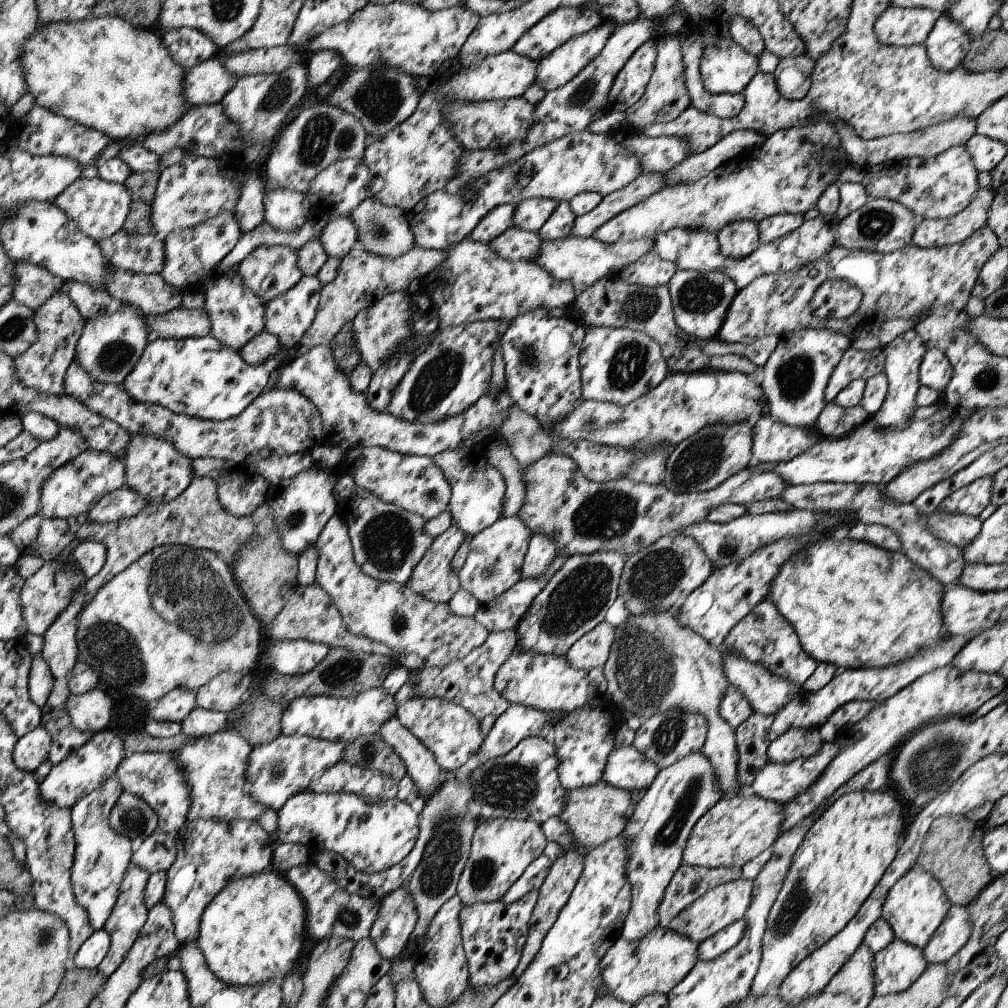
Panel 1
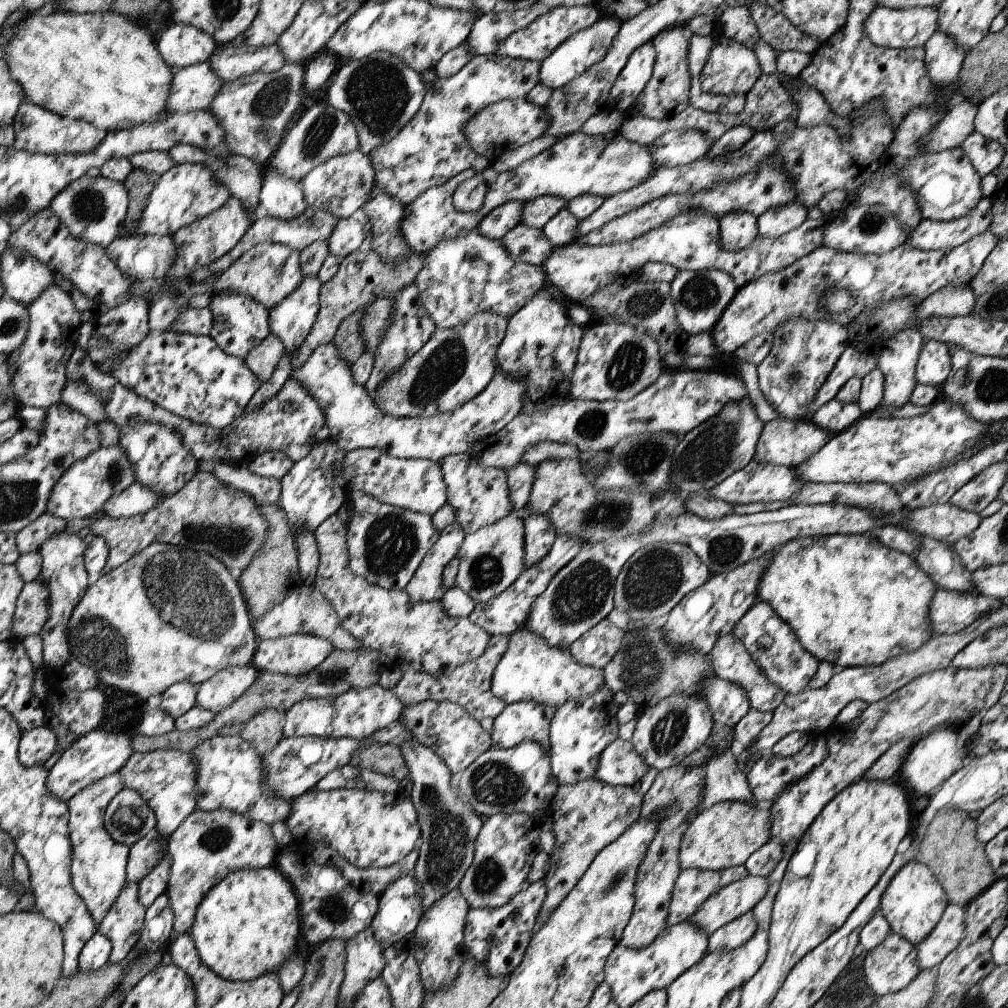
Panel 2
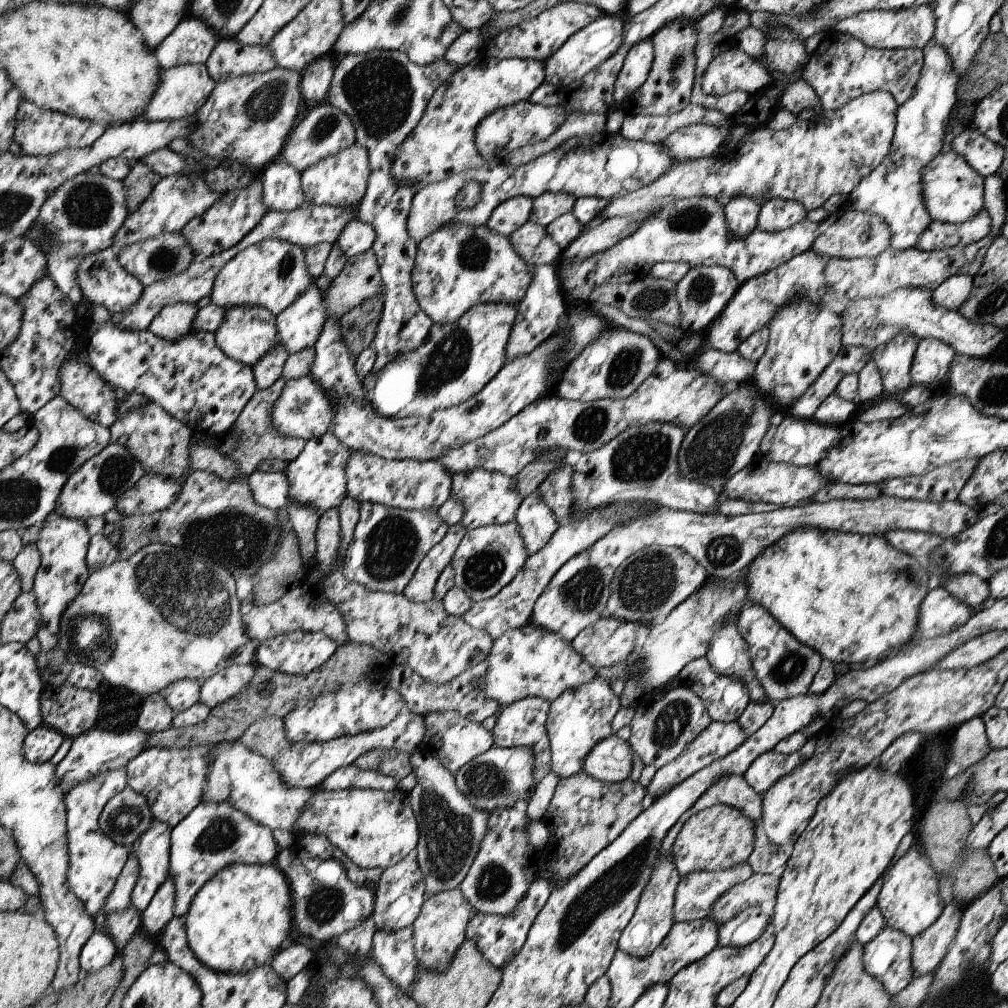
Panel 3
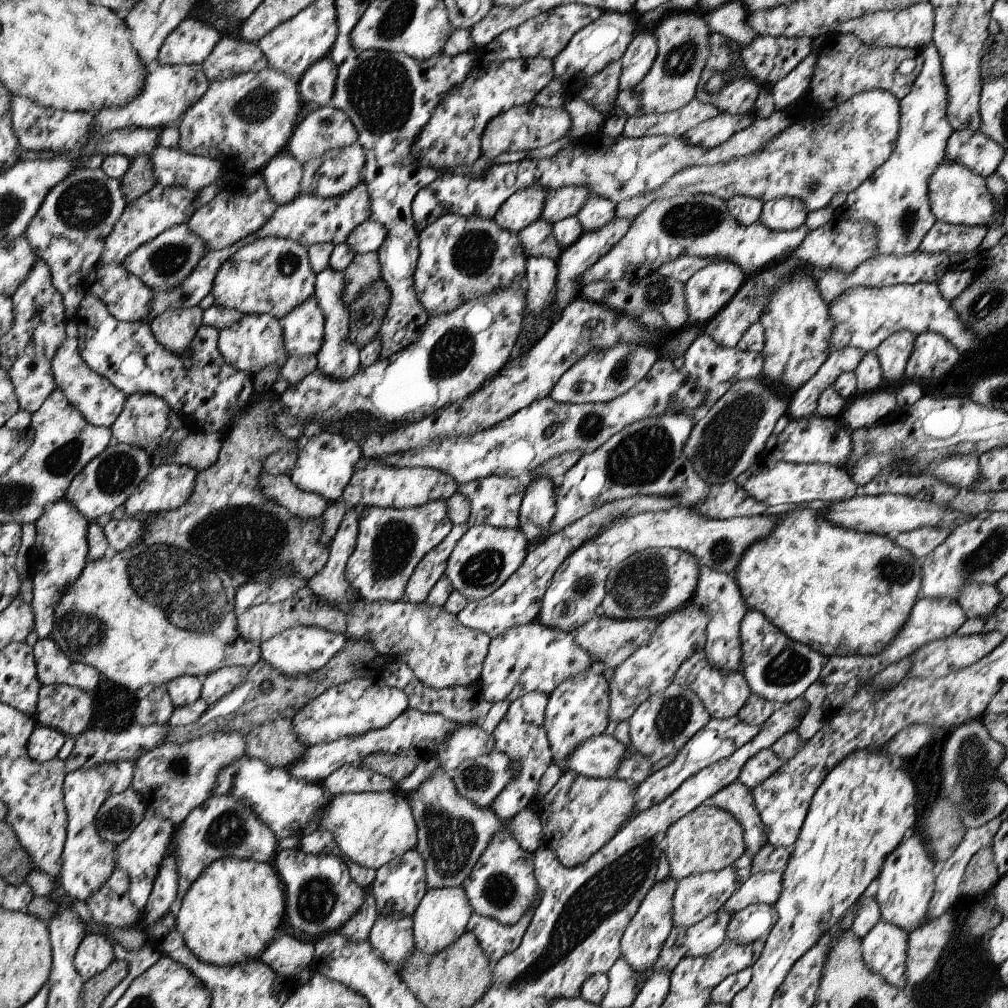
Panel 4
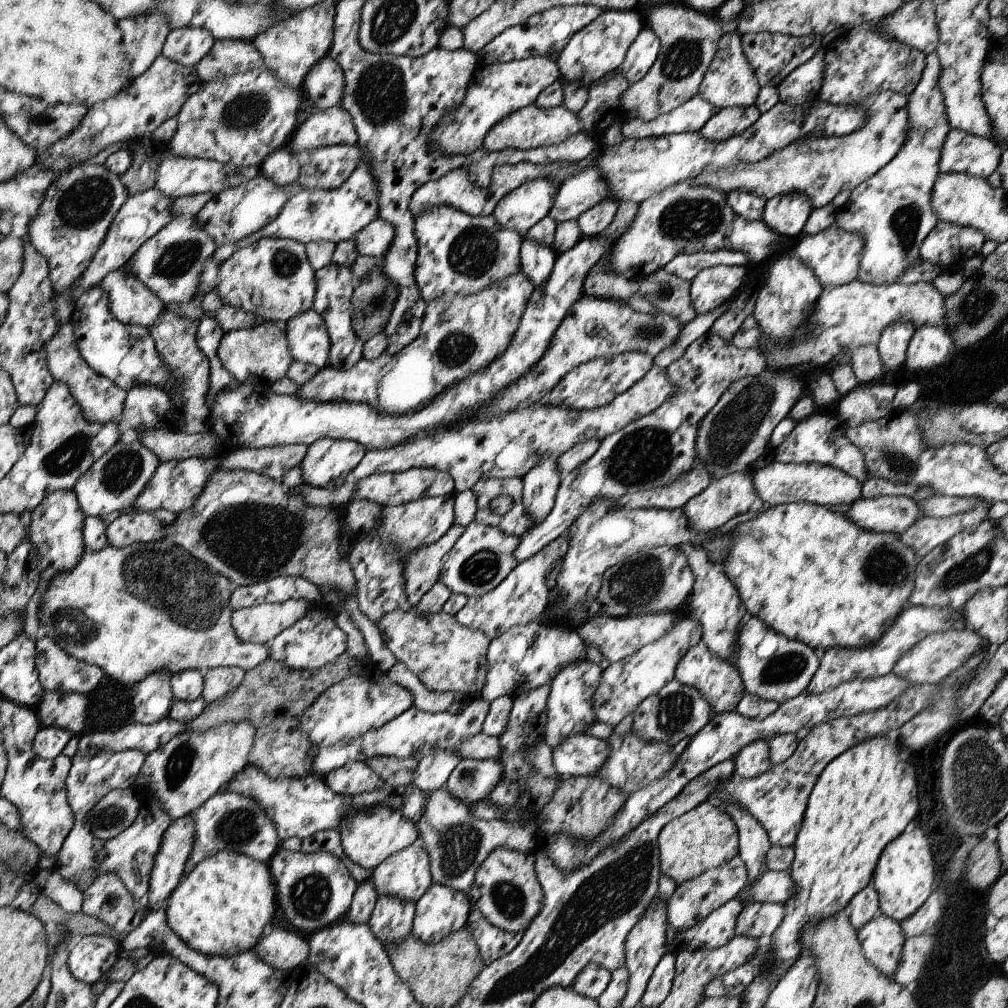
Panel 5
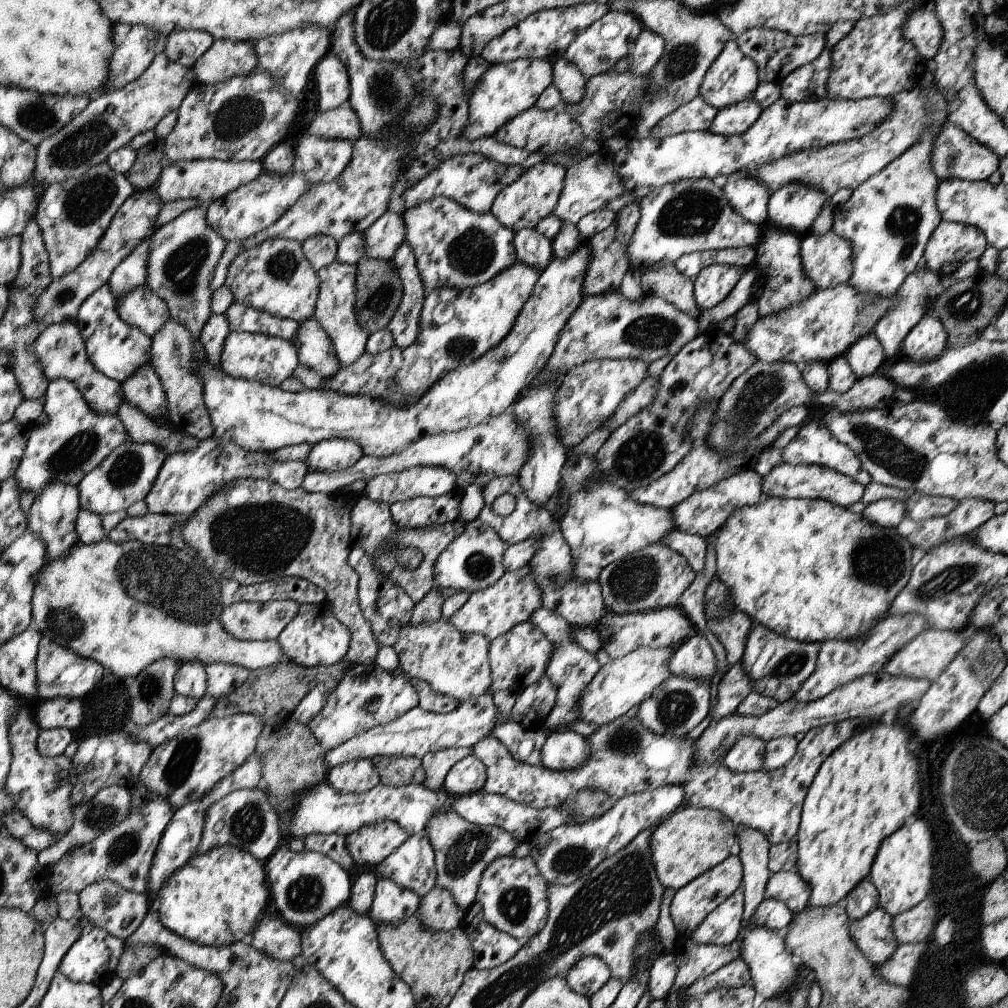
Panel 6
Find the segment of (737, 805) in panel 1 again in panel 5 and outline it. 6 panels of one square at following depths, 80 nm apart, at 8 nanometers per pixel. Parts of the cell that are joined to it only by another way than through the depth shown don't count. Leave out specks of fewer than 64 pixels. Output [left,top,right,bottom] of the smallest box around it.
[657,802,739,885]

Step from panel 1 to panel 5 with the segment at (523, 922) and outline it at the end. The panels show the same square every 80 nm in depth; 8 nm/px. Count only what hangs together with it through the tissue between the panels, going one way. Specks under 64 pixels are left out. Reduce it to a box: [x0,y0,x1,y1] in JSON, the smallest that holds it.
[465,910,522,965]

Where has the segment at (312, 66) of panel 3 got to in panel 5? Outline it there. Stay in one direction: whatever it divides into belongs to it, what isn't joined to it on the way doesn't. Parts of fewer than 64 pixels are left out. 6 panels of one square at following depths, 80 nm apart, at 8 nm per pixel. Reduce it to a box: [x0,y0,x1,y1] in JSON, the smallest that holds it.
[301,54,345,111]

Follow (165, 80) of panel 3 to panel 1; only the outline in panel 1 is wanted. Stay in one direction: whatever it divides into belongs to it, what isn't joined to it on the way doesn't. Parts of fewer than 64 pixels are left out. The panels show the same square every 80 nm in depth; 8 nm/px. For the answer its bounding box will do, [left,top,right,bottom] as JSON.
[184,56,240,106]

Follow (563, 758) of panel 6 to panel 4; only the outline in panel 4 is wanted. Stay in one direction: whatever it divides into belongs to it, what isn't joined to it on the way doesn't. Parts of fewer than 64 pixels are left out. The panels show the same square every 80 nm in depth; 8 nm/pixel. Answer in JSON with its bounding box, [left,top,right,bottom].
[567,735,627,779]

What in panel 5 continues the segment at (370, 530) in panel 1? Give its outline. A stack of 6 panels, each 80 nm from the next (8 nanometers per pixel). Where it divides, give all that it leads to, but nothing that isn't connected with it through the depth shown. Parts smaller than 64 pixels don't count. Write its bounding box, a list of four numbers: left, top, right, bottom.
[347,493,455,625]

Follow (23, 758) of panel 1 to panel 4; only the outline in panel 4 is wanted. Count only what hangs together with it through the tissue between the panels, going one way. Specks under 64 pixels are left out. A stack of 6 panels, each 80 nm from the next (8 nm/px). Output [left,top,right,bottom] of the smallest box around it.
[27,725,64,763]

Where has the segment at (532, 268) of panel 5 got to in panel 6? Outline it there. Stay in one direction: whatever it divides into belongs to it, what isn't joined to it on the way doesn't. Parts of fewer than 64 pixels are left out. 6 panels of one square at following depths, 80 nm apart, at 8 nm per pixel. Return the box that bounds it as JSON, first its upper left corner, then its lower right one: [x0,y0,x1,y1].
[514,229,554,271]

